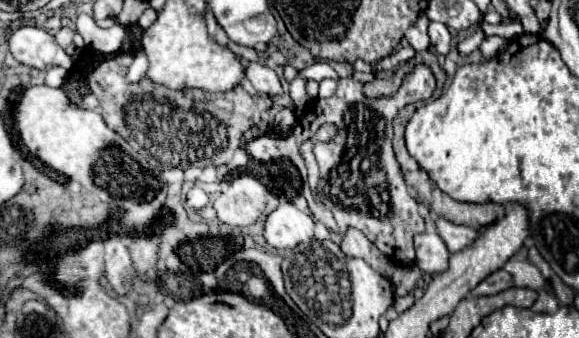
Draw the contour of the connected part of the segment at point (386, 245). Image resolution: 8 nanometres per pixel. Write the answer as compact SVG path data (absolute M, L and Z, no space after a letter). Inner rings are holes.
M416 65L408 75L404 75L396 93L378 99L364 97L360 81L338 79L336 93L328 99L310 103L306 115L292 127L290 135L283 139L273 139L270 135L256 137L246 144L246 151L262 163L286 157L300 171L300 123L340 123L332 141L314 143L314 157L320 167L320 187L316 191L320 193L324 209L334 215L340 235L354 227L396 265L412 265L416 261L414 235L424 233L424 219L418 213L418 201L408 193L392 151L392 119L408 103L430 99L434 89L436 77L426 65ZM352 123L366 123L366 143L364 133Z

